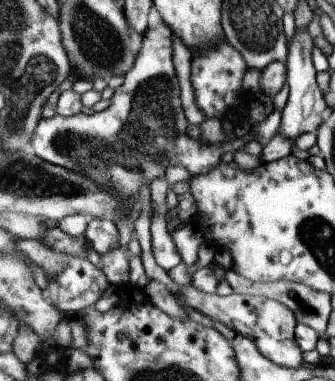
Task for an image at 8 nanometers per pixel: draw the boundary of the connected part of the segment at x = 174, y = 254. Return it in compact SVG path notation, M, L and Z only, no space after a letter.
M166 178L156 179L150 185L151 198L151 245L156 263L165 271L182 263L182 255L168 232L168 207L166 193L171 189L171 183Z

